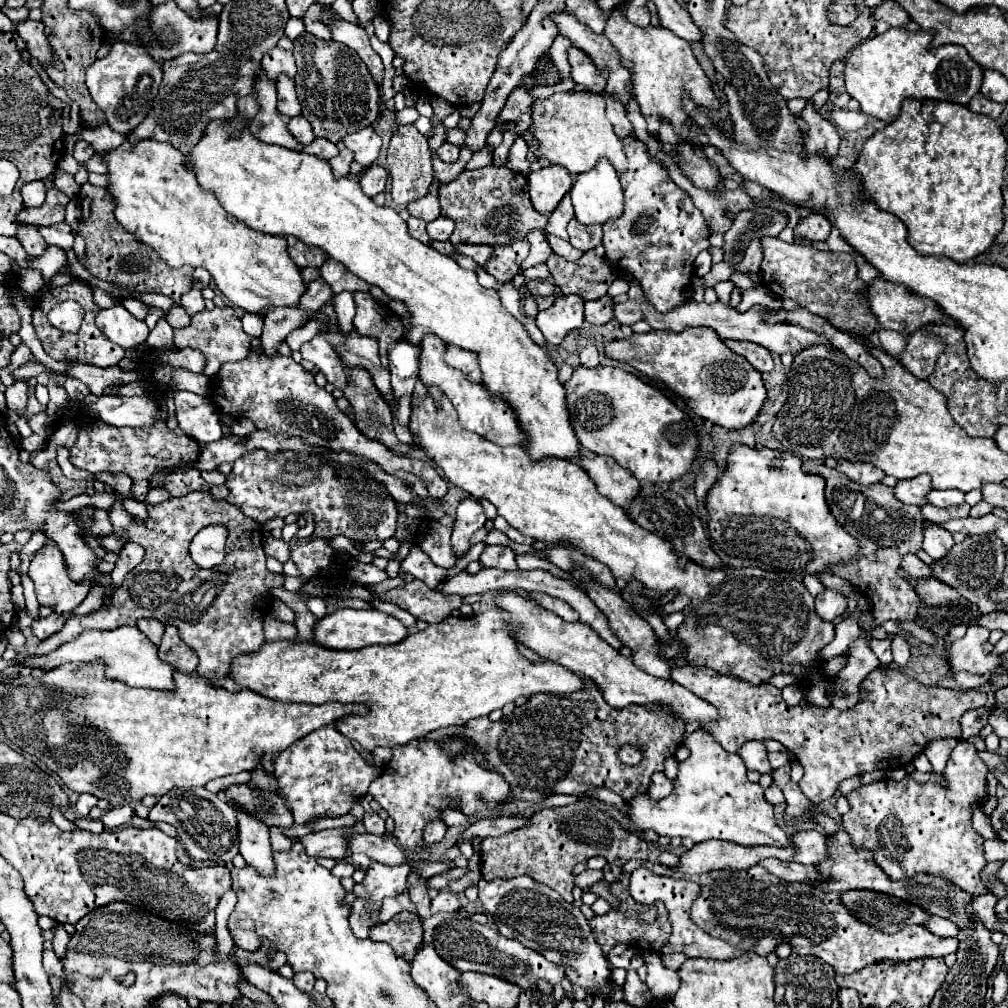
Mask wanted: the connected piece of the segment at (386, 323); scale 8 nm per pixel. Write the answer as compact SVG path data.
M354 293L356 301L356 317L354 327L362 335L370 335L378 339L380 357L384 367L388 365L388 347L402 337L402 325L394 311L388 307L380 307L370 293Z

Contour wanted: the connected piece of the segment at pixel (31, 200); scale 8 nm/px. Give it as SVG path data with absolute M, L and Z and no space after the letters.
M30 181L20 191L22 191L22 197L24 197L24 205L26 207L40 207L44 203L46 187L44 187L42 181Z

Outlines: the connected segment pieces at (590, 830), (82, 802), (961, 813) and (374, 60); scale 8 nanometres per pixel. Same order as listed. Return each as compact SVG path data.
M596 799L576 801L564 807L542 809L536 815L532 815L528 825L514 829L502 837L486 837L482 841L482 851L480 851L482 875L486 881L530 875L538 883L544 883L550 889L558 891L564 901L574 901L572 867L590 857L596 855L612 857L612 863L618 867L622 867L630 859L642 859L642 861L650 859L654 863L662 863L670 867L678 861L674 855L666 857L668 851L652 849L650 843L640 839L636 833L624 829L620 825L618 815L620 811L614 805L606 805Z
M80 795L78 801L76 801L76 811L80 817L88 817L90 809L98 803L98 799L94 795Z
M958 741L946 765L948 789L938 783L916 783L912 777L902 781L882 779L854 789L846 795L850 813L842 817L842 829L852 837L852 845L872 849L876 863L892 879L916 873L940 873L970 895L986 893L980 871L986 865L982 835L972 827L972 807L986 801L986 765L968 741Z
M336 19L336 21L330 21L330 29L332 29L334 41L340 41L346 47L350 47L352 51L356 51L356 55L370 69L370 75L376 81L378 89L380 89L382 87L382 81L384 81L384 65L382 65L382 59L370 47L368 35L366 35L364 27L354 25L354 23L348 23L344 19Z

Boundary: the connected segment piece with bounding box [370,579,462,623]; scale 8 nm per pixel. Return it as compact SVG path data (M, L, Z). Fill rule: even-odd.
M414 579L412 583L408 583L404 587L390 589L386 593L374 593L374 591L370 591L370 593L382 601L396 603L398 607L406 609L416 619L422 619L426 623L440 623L454 609L458 609L462 605L462 597L452 597L452 595L444 595L440 591L432 591L418 579Z

